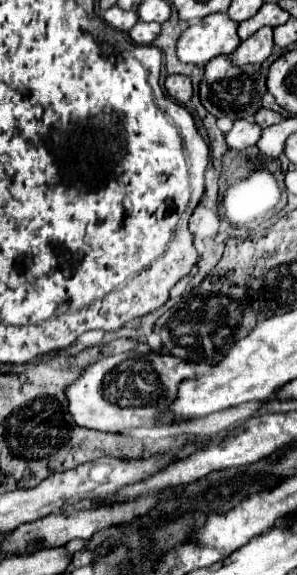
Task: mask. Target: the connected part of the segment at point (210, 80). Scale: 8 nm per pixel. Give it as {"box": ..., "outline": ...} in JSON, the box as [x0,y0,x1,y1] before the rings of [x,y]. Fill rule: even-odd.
{"box":[200,56,266,120],"outline":[[[216,56],[206,64],[204,76],[200,82],[200,102],[202,106],[216,118],[228,116],[232,120],[252,118],[254,112],[262,106],[262,96],[266,94],[266,74],[256,64],[246,64],[238,68],[232,64],[230,56]]]}

